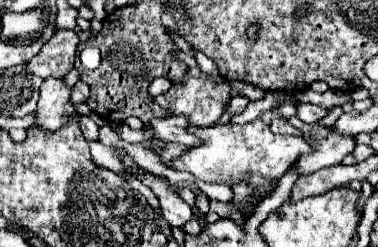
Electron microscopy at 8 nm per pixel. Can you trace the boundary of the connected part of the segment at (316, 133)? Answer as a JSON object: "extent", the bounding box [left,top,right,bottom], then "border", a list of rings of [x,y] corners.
{"extent":[287,115,355,175],"border":[[[295,115],[289,117],[287,121],[303,131],[303,139],[313,149],[309,155],[299,157],[299,161],[295,161],[295,165],[291,167],[291,171],[295,171],[297,175],[311,175],[319,169],[337,165],[343,161],[345,155],[349,155],[355,149],[353,137],[335,135],[327,127],[319,127],[319,125],[305,125]]]}

